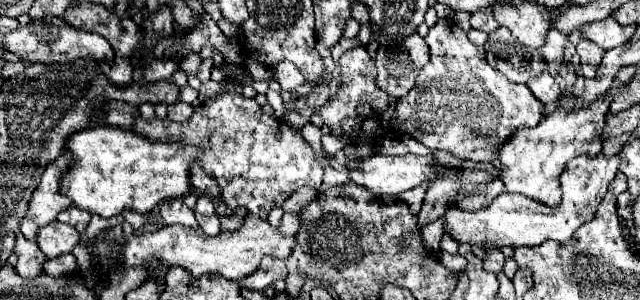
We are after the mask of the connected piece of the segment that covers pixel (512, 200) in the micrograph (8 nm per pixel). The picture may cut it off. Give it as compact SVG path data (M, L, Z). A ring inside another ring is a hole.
M598 152L596 158L578 156L568 162L562 172L562 202L556 208L546 208L540 202L520 194L498 194L488 206L468 212L460 208L448 208L442 216L444 232L450 234L458 244L480 246L480 248L502 248L502 246L540 246L544 240L566 242L572 238L576 228L584 222L594 220L594 214L608 192L608 184L616 176L620 156L606 156Z

